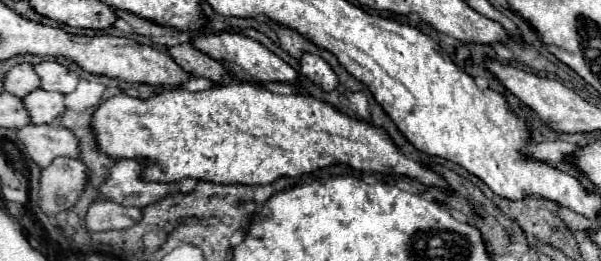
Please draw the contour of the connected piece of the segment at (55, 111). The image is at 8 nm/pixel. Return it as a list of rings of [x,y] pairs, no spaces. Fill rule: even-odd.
[[[41,88],[29,92],[29,96],[23,98],[23,104],[33,124],[51,124],[59,114],[65,112],[63,94],[47,92]]]

